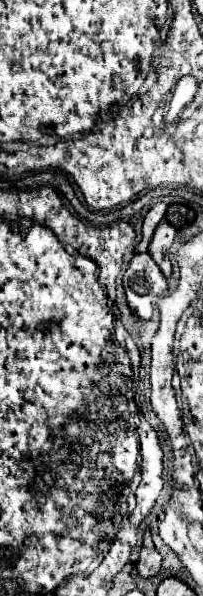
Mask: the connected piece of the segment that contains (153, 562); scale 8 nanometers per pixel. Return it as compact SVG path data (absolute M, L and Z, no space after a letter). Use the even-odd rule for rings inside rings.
M145 531L143 549L141 549L141 555L137 561L137 571L143 579L149 579L149 577L155 577L159 573L159 567L161 567L161 555L151 541L151 533Z

